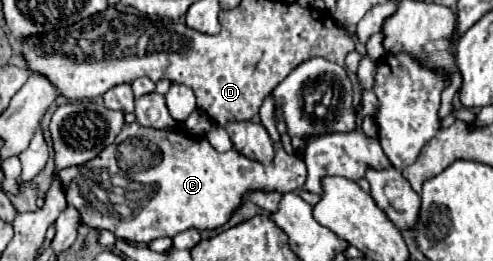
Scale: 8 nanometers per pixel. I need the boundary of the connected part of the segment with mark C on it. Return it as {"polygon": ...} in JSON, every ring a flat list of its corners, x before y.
{"polygon":[[132,122,126,124,116,142,106,146,94,160,80,168,66,168,58,172,58,176,64,180,64,188,68,188,68,204,80,208,84,224,90,228,106,228,128,244,148,244,154,238,174,238,188,228,202,232,224,226,252,190,276,190,282,194,300,190,306,182,306,164,298,152,288,154,280,142,276,142,274,162,264,166,248,160,234,148,218,152,204,136,190,136,186,130,156,130]]}

